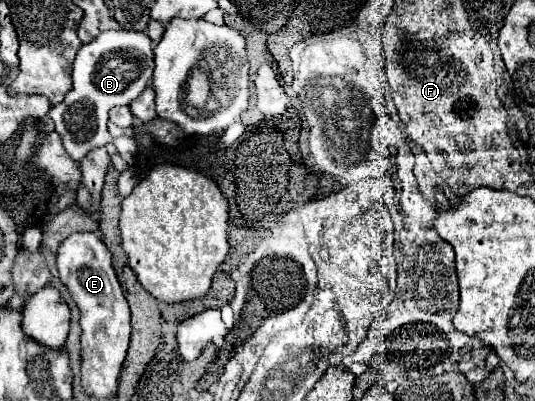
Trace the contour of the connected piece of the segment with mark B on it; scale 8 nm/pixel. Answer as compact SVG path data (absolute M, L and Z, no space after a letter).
M106 31L100 33L94 41L88 45L82 45L78 51L74 65L72 65L72 79L74 89L66 93L64 101L50 109L50 117L40 121L38 126L26 126L20 133L20 143L16 147L16 161L22 165L30 163L32 159L34 143L40 133L49 133L55 130L60 133L66 153L80 163L82 157L96 149L104 147L106 143L115 145L120 156L129 164L136 163L138 146L133 138L132 127L118 127L110 121L110 109L112 107L128 107L130 101L134 101L150 83L152 71L154 71L154 53L152 53L152 41L146 33L134 33L134 31Z

